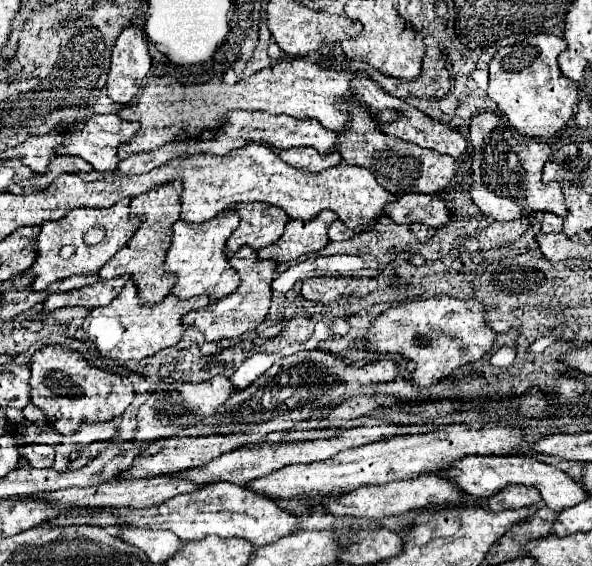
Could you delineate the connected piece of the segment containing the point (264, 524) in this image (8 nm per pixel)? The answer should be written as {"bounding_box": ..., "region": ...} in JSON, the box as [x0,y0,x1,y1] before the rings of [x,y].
{"bounding_box":[112,482,298,546],"region":[[[230,482],[208,484],[198,492],[174,496],[160,506],[114,508],[112,514],[122,520],[122,524],[118,524],[120,530],[128,530],[128,528],[162,530],[164,528],[164,530],[172,530],[182,542],[202,540],[214,534],[220,538],[238,536],[238,538],[246,538],[254,546],[266,546],[298,530],[298,516],[280,508],[274,500],[266,496],[254,496],[254,492],[246,492],[242,486],[236,486]]]}

